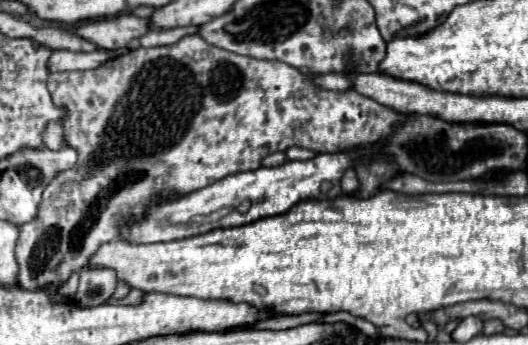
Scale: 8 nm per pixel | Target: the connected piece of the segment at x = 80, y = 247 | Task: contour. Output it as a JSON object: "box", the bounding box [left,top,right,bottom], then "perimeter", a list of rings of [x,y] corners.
{"box":[16,35,404,291],"perimeter":[[[186,35],[184,39],[180,39],[174,45],[166,45],[166,47],[152,47],[152,49],[144,49],[138,47],[134,51],[128,51],[124,55],[116,55],[112,59],[108,59],[104,65],[100,65],[98,69],[92,71],[66,71],[66,73],[50,73],[48,77],[48,91],[52,95],[52,101],[56,107],[64,109],[64,119],[62,119],[62,127],[64,127],[64,141],[74,147],[78,151],[78,161],[72,169],[66,169],[62,173],[58,173],[48,187],[42,193],[42,201],[38,205],[38,213],[36,217],[20,227],[20,237],[16,243],[16,259],[20,265],[20,287],[28,289],[28,291],[36,291],[36,289],[44,289],[50,283],[64,283],[70,273],[80,271],[84,267],[84,263],[88,261],[88,257],[102,245],[108,241],[114,241],[122,235],[122,227],[128,223],[140,223],[150,207],[158,201],[172,201],[178,197],[184,197],[192,191],[198,191],[202,187],[212,185],[214,181],[232,175],[232,173],[240,173],[240,171],[254,171],[260,167],[262,159],[270,153],[276,151],[286,151],[288,147],[304,147],[310,149],[314,153],[336,153],[336,151],[344,151],[344,149],[352,149],[358,145],[366,145],[366,143],[376,143],[380,139],[384,139],[390,131],[392,125],[400,119],[404,119],[404,115],[396,113],[390,107],[384,107],[380,103],[376,103],[374,99],[368,99],[356,91],[328,91],[318,87],[308,75],[302,75],[298,69],[280,63],[280,61],[258,61],[252,57],[242,57],[218,47],[208,45],[200,35]]]}

